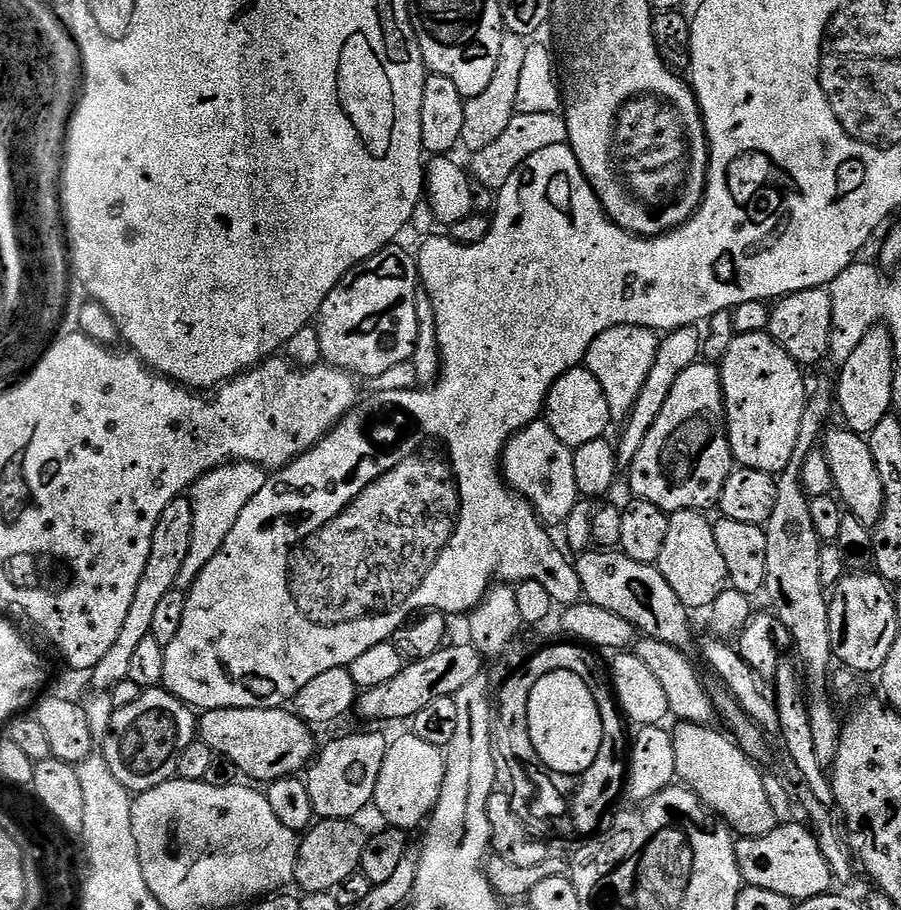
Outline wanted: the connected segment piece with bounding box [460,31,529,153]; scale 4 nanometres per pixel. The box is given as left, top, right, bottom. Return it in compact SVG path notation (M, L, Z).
M505 31L502 38L502 47L498 53L498 66L494 70L494 78L490 78L490 83L478 98L465 100L464 109L466 118L462 125L461 145L469 153L484 149L485 146L492 145L497 138L510 126L510 122L516 116L515 102L517 101L517 89L521 80L521 71L523 69L526 57L526 50L529 41L523 36Z

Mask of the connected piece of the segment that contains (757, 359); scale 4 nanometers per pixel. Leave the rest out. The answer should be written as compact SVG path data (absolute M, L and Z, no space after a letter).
M761 331L735 336L718 367L733 461L745 468L779 474L794 458L802 410L808 405L810 388L804 385L801 365L767 331Z

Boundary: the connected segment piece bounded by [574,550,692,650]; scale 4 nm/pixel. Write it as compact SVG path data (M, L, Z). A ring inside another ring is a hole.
M589 550L579 553L575 557L576 573L582 582L582 596L587 603L602 606L602 610L610 610L610 614L618 614L618 618L626 618L636 627L637 633L658 638L658 642L666 642L670 646L684 650L692 640L692 620L690 609L674 594L670 582L662 578L656 564L634 562L634 558L619 550Z

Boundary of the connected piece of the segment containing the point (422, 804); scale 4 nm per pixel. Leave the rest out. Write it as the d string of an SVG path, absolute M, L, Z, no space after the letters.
M405 734L388 745L386 762L382 762L382 774L378 774L378 786L374 808L384 815L383 823L393 828L409 830L425 823L436 809L438 794L442 794L444 781L444 752L422 742L422 738Z

